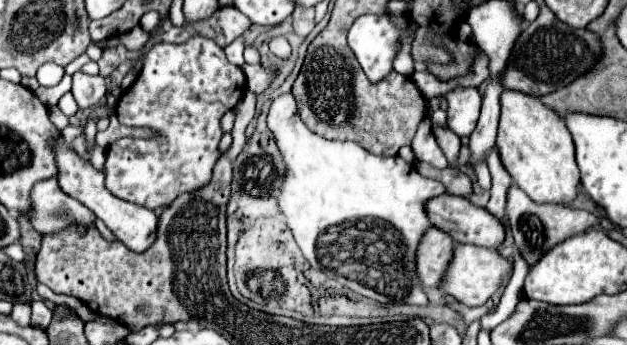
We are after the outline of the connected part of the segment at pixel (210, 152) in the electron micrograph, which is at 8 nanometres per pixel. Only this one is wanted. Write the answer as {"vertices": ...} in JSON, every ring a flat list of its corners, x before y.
{"vertices":[[205,37,181,45,153,45,135,83,121,95,115,113,129,127,153,127,161,139,123,137,111,143,105,155,105,185,125,201,151,211,169,207,179,195,199,191,211,181,213,167,221,157,221,117,231,111,245,93,241,67,231,65,223,49]]}

